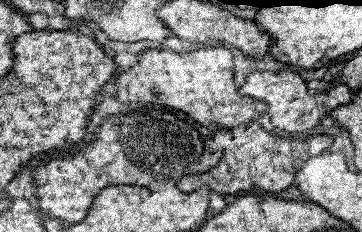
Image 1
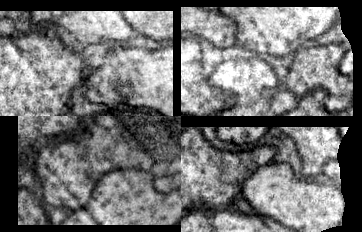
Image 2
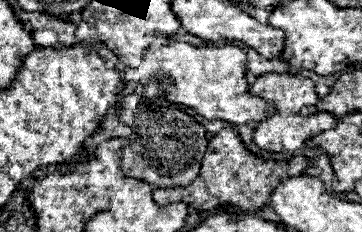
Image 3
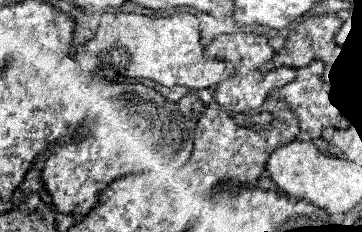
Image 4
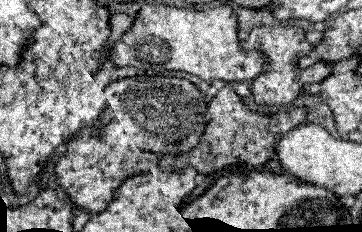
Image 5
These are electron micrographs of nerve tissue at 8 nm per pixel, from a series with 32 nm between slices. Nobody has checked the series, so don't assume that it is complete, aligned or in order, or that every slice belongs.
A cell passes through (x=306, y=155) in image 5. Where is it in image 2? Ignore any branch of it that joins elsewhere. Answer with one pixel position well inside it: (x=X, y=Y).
(x=314, y=210)

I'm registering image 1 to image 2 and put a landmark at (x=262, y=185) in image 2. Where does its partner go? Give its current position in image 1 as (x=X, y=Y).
(x=313, y=175)

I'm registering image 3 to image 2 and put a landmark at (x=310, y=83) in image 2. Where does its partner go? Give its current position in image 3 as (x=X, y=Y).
(x=351, y=105)

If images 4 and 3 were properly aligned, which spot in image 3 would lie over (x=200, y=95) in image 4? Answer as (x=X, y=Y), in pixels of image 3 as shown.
(x=237, y=131)

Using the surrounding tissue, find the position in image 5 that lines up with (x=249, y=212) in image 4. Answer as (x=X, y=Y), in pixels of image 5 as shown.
(x=261, y=194)

